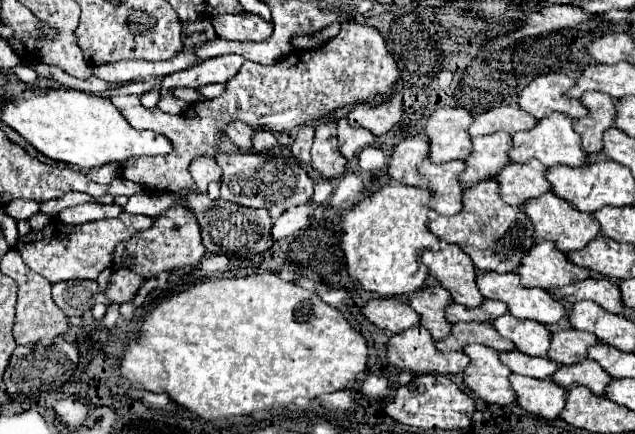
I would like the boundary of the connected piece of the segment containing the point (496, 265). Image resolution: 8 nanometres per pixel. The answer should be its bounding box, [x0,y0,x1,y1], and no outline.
[430,180,534,272]

